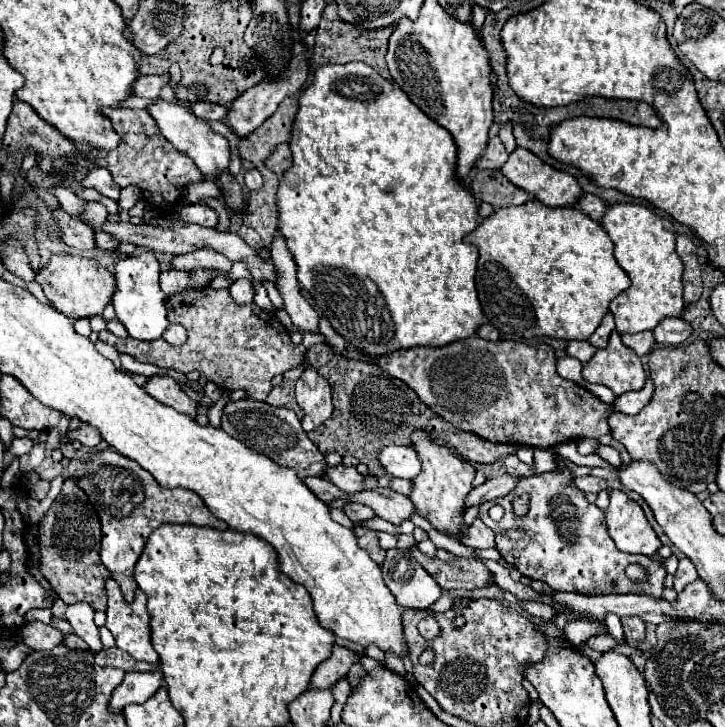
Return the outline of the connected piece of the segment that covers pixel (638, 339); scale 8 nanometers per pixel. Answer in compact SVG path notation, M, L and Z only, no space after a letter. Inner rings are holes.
M637 332L637 334L621 334L621 340L627 348L631 348L633 352L637 352L637 356L643 356L651 350L651 346L655 344L653 332Z

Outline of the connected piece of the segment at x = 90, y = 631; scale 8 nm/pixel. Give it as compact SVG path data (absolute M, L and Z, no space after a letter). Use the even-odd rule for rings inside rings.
M83 602L71 604L67 608L67 620L73 626L73 632L77 636L81 636L93 652L99 652L99 648L103 650L103 644L99 640L99 630L93 622L93 614L95 614L95 610L89 604L83 604Z

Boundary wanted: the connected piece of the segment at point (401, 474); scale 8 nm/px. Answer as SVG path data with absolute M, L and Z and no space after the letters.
M409 446L381 448L377 454L377 462L389 476L395 478L411 480L415 478L415 474L419 474L419 458L415 456L415 450Z

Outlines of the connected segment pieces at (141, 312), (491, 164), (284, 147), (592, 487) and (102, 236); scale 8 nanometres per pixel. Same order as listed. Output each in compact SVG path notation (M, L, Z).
M143 252L139 256L125 256L115 264L115 282L117 288L113 292L111 304L115 306L115 314L125 326L127 334L135 340L157 340L163 336L163 332L169 328L167 322L167 308L165 300L167 296L159 288L159 262L151 252Z
M495 136L495 138L491 138L489 140L489 146L487 146L487 150L485 150L485 154L481 156L481 160L477 162L477 168L479 170L495 170L495 168L501 168L503 166L503 162L507 160L507 150L505 150L505 146L501 144L501 140L499 140L499 136Z
M279 144L271 156L265 160L265 166L269 170L273 170L275 174L283 174L289 166L291 166L291 150L289 150L289 144Z
M585 476L585 478L575 478L575 486L581 490L581 492L601 492L601 490L609 490L607 488L607 482L597 478L597 476Z
M97 232L95 234L95 246L99 250L113 250L117 244L119 244L119 240L115 240L113 236L107 236L105 232Z

